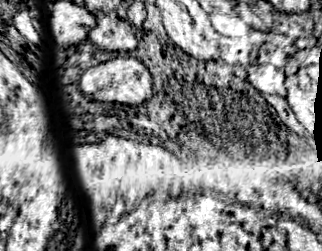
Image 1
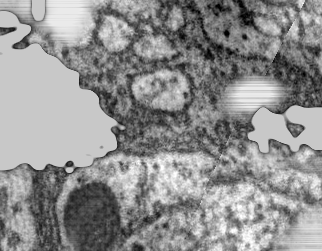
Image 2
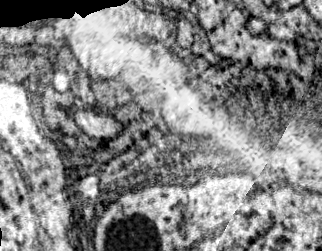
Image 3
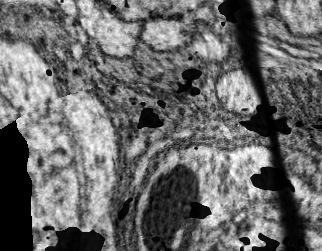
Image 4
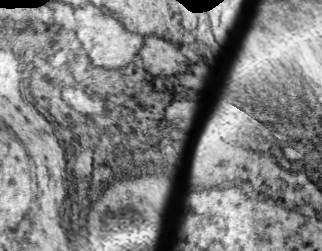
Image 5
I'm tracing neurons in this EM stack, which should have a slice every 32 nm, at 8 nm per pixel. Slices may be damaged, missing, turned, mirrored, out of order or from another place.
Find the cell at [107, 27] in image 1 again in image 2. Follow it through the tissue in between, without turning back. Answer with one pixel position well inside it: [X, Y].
[157, 48]

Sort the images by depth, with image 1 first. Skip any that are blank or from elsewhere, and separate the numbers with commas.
1, 2, 3, 5, 4

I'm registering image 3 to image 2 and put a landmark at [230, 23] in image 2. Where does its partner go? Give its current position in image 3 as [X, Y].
[239, 34]

